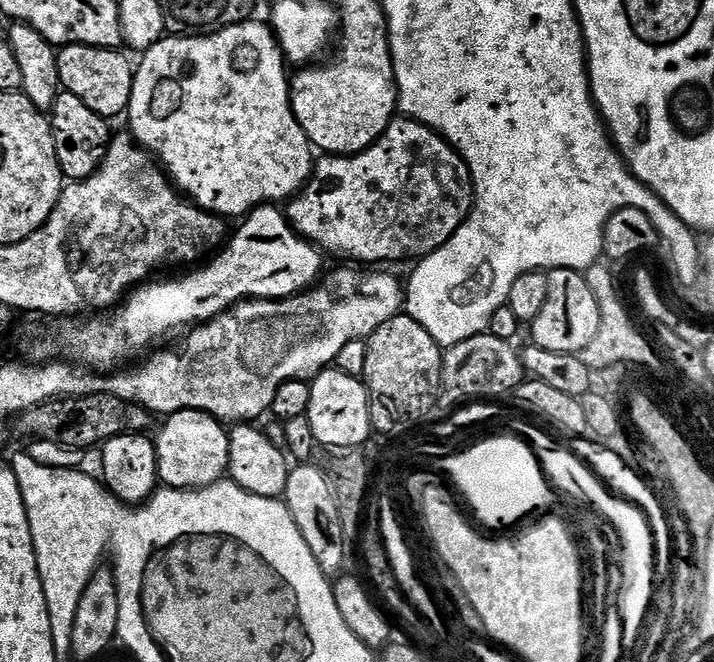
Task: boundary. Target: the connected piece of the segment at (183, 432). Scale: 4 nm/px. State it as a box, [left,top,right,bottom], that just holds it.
[155,410,230,490]

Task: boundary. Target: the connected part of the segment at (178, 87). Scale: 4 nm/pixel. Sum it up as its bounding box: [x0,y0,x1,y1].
[126,19,314,218]

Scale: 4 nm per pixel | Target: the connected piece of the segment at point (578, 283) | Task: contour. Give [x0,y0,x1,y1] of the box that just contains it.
[530,268,600,354]

